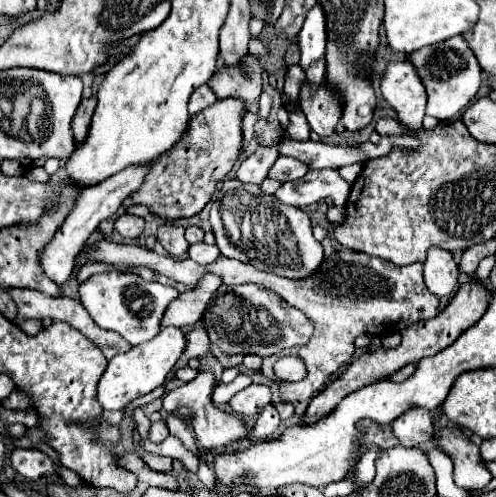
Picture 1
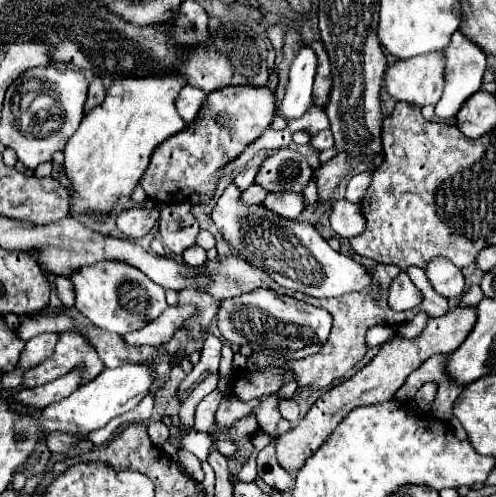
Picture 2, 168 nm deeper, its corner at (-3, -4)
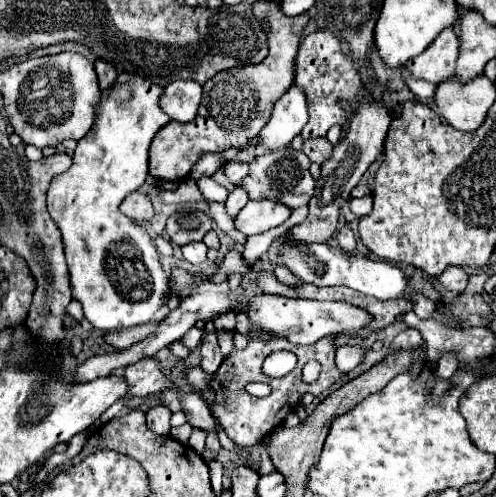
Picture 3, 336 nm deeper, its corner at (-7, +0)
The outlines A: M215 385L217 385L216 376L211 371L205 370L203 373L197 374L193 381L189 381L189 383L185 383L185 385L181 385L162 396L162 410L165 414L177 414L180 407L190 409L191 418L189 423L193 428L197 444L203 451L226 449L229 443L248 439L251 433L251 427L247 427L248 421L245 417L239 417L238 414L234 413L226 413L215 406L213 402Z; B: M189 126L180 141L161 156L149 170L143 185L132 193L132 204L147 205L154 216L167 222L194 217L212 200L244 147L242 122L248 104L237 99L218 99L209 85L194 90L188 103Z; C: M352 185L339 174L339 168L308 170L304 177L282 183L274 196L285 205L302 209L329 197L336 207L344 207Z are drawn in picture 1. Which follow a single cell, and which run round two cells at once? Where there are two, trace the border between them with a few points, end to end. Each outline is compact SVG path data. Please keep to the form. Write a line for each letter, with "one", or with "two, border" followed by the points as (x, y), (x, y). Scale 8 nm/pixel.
A: one
B: two, border (218, 99), (204, 108), (190, 116)
C: one

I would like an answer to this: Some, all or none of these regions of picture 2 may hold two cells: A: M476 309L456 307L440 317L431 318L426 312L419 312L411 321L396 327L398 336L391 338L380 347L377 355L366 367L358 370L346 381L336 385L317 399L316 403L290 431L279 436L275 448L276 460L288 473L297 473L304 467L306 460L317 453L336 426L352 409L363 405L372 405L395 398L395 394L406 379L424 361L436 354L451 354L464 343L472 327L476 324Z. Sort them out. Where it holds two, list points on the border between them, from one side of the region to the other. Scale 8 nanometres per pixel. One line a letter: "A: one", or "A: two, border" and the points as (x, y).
A: two, border (431, 318), (415, 336), (411, 338), (398, 336)

